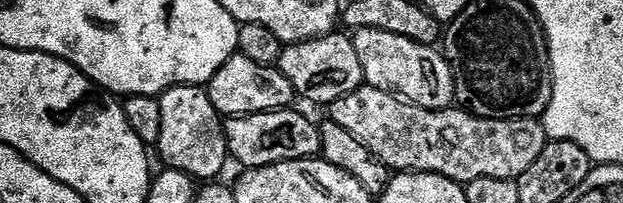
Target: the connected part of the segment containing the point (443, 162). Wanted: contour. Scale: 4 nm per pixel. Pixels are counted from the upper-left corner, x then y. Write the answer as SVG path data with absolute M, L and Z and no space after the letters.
M367 84L350 92L345 98L334 100L330 107L330 121L346 128L354 140L361 142L377 160L392 172L415 172L417 174L441 174L450 180L467 184L479 178L519 178L550 141L544 132L543 121L534 118L479 118L463 108L427 110L405 102L394 94L387 94Z

